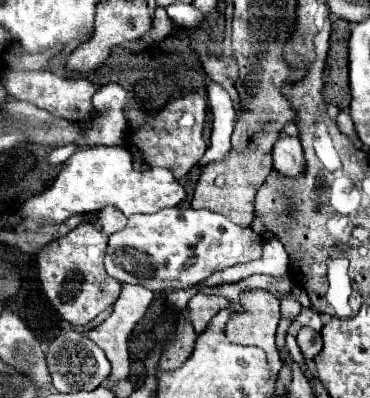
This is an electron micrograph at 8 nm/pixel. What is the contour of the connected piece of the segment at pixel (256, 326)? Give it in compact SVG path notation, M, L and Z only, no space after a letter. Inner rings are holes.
M252 289L250 293L242 295L242 313L232 315L230 321L228 321L228 327L226 327L226 335L228 335L228 339L232 343L256 345L256 347L266 351L268 365L270 365L270 375L276 375L280 371L280 367L282 367L280 355L276 351L276 345L274 345L274 335L276 335L278 321L280 321L280 301L274 295L270 295L268 291Z

